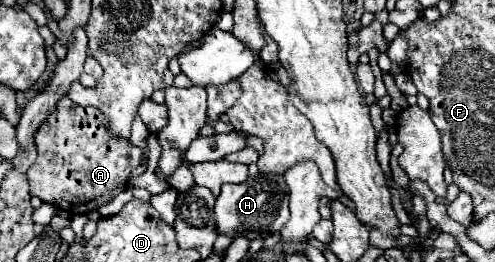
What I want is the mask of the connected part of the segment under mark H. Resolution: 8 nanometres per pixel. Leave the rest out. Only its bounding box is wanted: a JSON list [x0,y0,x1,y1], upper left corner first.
[215,175,289,241]

